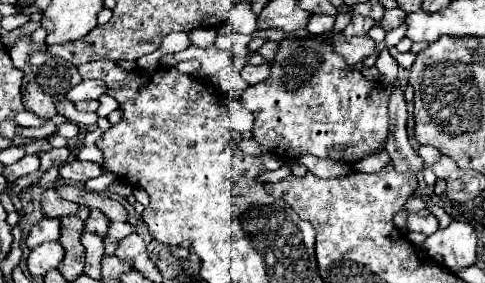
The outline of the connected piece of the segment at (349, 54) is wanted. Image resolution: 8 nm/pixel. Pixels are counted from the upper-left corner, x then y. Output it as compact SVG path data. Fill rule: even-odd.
M340 33L332 35L332 45L334 49L346 59L348 65L356 65L362 63L366 57L370 57L372 53L376 53L376 41L366 37L344 37Z

